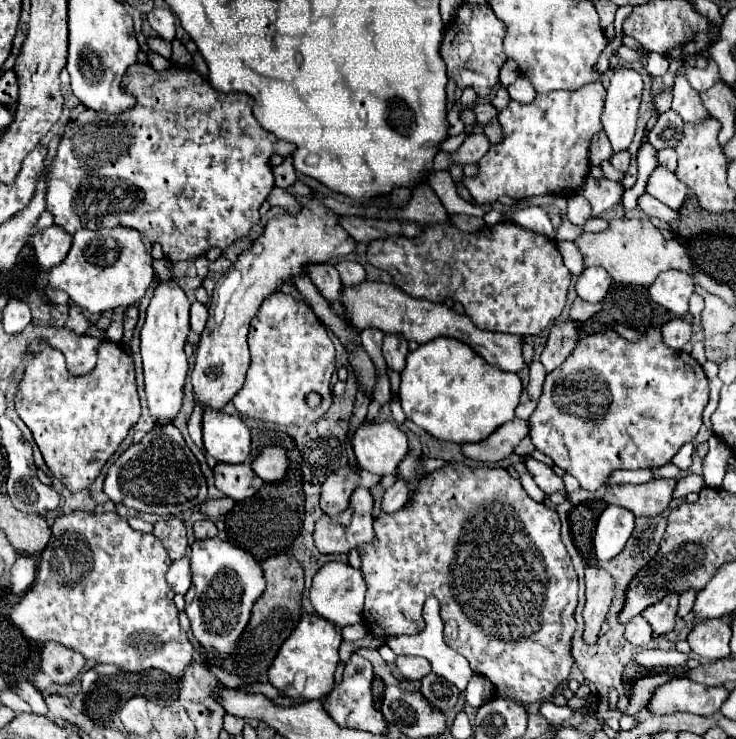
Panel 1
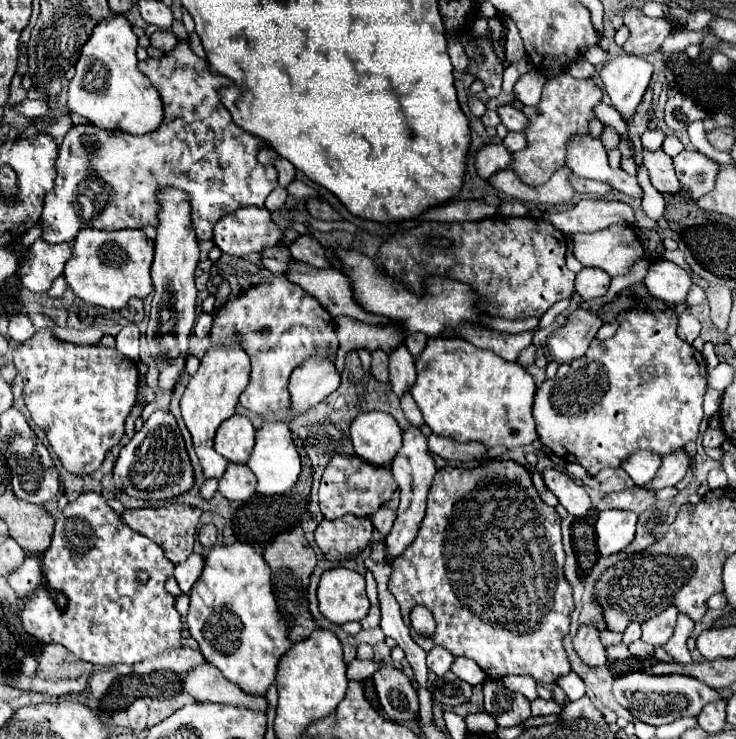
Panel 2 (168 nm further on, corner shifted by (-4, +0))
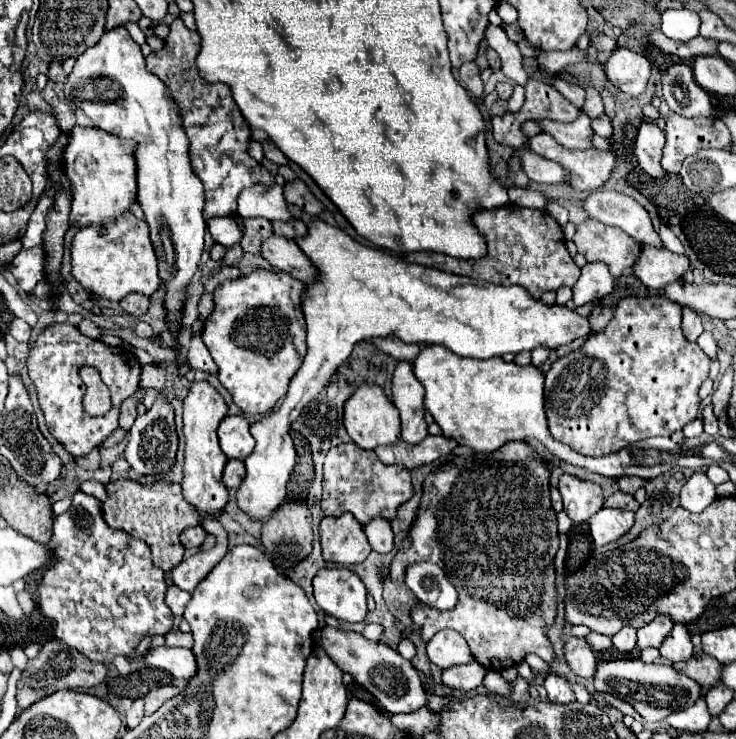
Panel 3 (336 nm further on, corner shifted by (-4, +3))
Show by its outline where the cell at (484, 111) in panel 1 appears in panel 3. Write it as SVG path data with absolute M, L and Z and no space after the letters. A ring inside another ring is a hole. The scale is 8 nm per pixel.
M580 112L580 118L574 122L554 122L554 120L540 120L542 128L546 134L554 136L556 142L560 142L568 150L584 150L592 148L592 128L590 128L590 118L586 112Z

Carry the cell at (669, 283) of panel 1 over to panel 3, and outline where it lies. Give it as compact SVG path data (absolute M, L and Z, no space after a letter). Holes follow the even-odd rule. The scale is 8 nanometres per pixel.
M642 246L642 252L632 270L646 288L662 290L666 284L684 276L684 272L688 270L688 258L666 248Z

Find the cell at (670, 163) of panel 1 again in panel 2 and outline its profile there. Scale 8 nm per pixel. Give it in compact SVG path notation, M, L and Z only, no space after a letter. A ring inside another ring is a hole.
M698 151L678 153L674 157L674 169L680 183L690 189L690 195L694 199L700 199L700 195L712 189L714 177L718 173L718 165Z

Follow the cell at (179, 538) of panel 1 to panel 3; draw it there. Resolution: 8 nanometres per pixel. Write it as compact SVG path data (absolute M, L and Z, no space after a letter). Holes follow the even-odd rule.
M116 480L104 484L108 498L102 502L102 516L104 522L110 528L124 530L126 534L132 534L134 538L144 540L150 550L152 550L152 562L154 566L162 568L164 572L174 570L182 558L184 558L184 548L180 544L180 534L188 526L198 526L200 516L196 510L184 500L182 488L176 482L166 482L166 480L156 480L154 484L138 484L134 480Z

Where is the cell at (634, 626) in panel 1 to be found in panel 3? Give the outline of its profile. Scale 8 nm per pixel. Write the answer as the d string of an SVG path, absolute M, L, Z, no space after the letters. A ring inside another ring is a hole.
M626 626L624 630L620 630L618 634L612 636L612 642L614 642L614 648L620 652L634 650L636 648L636 628Z

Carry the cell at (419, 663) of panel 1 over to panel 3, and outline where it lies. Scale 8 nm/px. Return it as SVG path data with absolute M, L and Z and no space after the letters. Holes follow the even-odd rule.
M452 628L440 630L428 642L428 656L430 656L430 662L434 662L440 668L468 664L474 660L464 636Z

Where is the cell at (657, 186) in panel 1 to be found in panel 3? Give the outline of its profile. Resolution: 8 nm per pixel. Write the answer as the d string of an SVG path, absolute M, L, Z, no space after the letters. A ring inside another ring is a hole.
M642 122L638 126L634 154L638 158L640 168L646 174L650 174L652 178L662 178L664 176L664 168L660 166L662 148L664 148L664 132L652 122Z

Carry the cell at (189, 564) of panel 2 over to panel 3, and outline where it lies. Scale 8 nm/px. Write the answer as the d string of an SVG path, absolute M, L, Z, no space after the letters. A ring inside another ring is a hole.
M206 516L202 527L207 533L216 536L216 546L212 550L200 550L198 554L180 562L180 566L172 570L172 582L186 592L192 592L202 582L202 578L206 578L212 572L212 568L224 558L224 554L228 551L228 535L217 519Z

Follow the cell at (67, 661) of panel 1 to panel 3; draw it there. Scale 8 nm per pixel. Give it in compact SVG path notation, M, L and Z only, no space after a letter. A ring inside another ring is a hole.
M48 640L40 654L32 660L28 660L20 680L18 680L18 706L20 710L26 710L28 706L32 706L34 702L50 696L52 692L60 690L60 688L72 688L72 690L88 690L96 684L100 684L108 674L108 666L102 662L92 662L90 658L84 658L84 654L80 654L78 650L72 650L70 646L66 646L60 640Z

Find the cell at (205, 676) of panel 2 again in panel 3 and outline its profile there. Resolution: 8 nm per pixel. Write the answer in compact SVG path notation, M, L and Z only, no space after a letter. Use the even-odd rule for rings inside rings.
M158 646L144 656L144 664L170 672L174 678L192 678L196 674L196 658L188 648Z

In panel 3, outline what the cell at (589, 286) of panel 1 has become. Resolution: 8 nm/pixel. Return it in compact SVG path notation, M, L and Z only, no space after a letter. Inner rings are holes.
M604 262L586 264L582 268L582 274L580 274L578 282L572 286L572 290L574 290L572 304L582 306L586 302L600 300L606 294L610 294L612 288L614 288L614 278L608 272L608 266L604 266Z

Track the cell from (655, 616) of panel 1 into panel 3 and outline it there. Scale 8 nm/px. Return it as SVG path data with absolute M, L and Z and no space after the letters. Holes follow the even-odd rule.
M660 616L656 620L652 620L650 624L642 626L638 630L638 648L660 648L660 644L664 642L664 638L668 636L668 632L672 630L674 622L668 616Z

